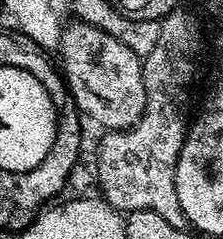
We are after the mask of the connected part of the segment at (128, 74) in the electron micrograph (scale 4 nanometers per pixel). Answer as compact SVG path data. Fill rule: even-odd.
M77 19L61 30L57 56L62 56L61 72L69 90L69 100L86 117L106 125L107 130L129 129L142 112L146 101L142 79L142 58L124 47L120 39L112 39L96 26Z

